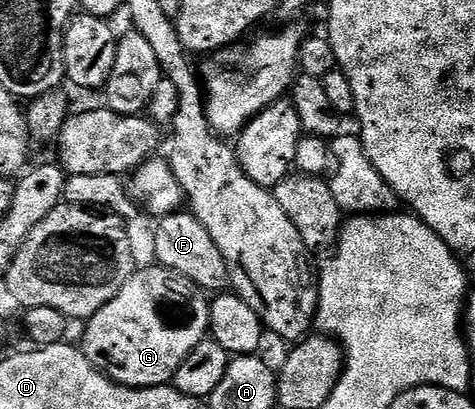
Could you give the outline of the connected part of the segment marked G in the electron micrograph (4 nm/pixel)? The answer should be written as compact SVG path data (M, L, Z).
M151 264L145 270L137 269L131 276L130 280L126 280L126 284L122 284L122 288L118 292L118 296L114 296L114 300L110 300L102 308L98 308L98 312L94 317L87 319L84 330L84 342L82 341L82 349L84 355L87 356L97 368L108 375L113 382L120 382L123 386L166 386L175 379L178 372L178 364L182 364L182 360L186 360L186 356L190 356L190 352L200 342L204 341L209 333L209 322L211 320L211 308L209 306L210 298L205 291L201 290L198 284L194 284L186 276L182 276L173 270L167 270L166 267L159 264Z

